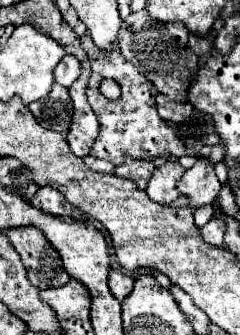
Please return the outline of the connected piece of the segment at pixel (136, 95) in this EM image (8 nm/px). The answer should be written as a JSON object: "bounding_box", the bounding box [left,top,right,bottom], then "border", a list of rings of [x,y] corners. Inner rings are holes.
{"bounding_box":[81,33,199,165],"border":[[[85,33],[81,37],[81,47],[89,55],[89,63],[91,63],[87,99],[89,99],[89,105],[93,107],[93,111],[95,111],[99,123],[101,123],[99,137],[95,139],[95,143],[91,147],[93,157],[107,159],[113,165],[123,165],[125,157],[129,157],[129,159],[153,159],[153,157],[165,157],[165,155],[193,155],[193,157],[199,157],[197,153],[189,153],[183,147],[183,141],[173,131],[173,127],[167,125],[157,115],[153,83],[149,83],[137,71],[137,67],[121,55],[117,43],[111,43],[111,51],[103,51],[93,43],[91,35]],[[103,79],[113,79],[113,81],[119,83],[119,87],[121,87],[121,97],[119,99],[115,99],[115,101],[105,99],[105,95],[99,91],[99,85],[101,85]]]}

